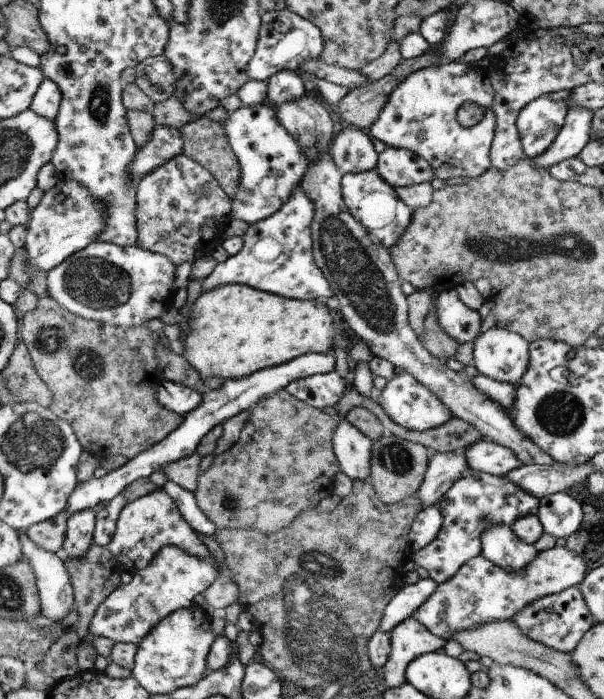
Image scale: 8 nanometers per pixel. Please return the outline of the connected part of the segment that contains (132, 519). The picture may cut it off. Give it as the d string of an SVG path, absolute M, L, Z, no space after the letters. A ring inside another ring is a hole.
M158 488L126 506L117 521L116 535L106 548L116 563L124 565L126 572L134 575L136 571L149 567L162 548L170 546L184 548L186 553L193 553L194 556L206 557L211 554L189 522L182 517L173 498L163 488Z

